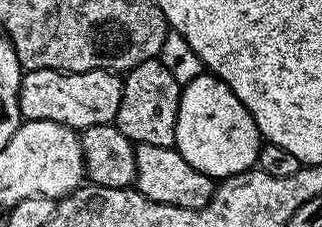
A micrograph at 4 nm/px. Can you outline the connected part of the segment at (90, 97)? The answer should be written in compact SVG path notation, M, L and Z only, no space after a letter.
M29 70L20 85L20 117L29 122L50 120L63 126L70 126L79 132L94 124L115 123L118 104L122 104L121 75L111 70L91 70L77 74L64 74L61 70Z

